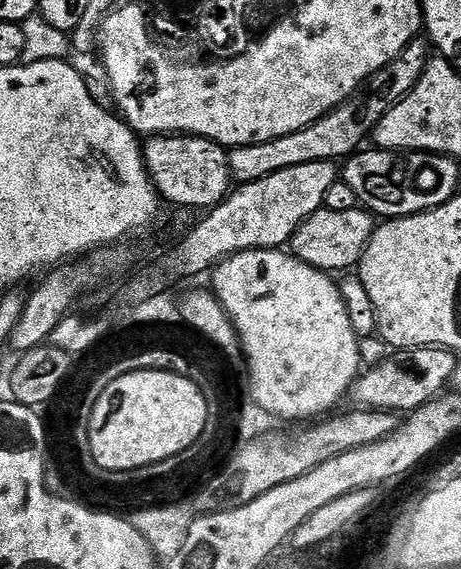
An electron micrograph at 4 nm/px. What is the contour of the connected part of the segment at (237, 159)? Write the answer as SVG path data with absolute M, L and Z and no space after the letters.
M425 37L413 38L384 68L380 68L369 80L363 82L358 92L346 99L335 110L329 110L320 120L311 126L305 126L300 132L292 132L288 136L280 136L264 144L236 146L229 151L230 177L235 183L255 182L264 176L272 176L272 172L280 172L284 168L296 168L296 164L312 164L313 162L333 162L345 160L363 149L362 142L371 137L376 124L402 98L416 88L427 62L432 57L432 46Z

